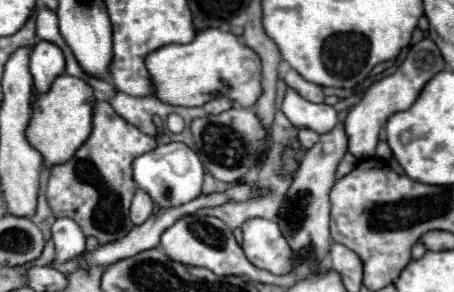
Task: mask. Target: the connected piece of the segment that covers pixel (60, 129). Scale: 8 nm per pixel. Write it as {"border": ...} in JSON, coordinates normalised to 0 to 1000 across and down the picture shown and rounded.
{"border":[[[132,253],[119,274],[110,315],[75,322],[62,479],[97,534],[97,562],[106,575],[154,548],[163,521],[189,486],[194,459],[203,452],[207,349],[207,308],[181,267],[163,267],[154,253]]]}

